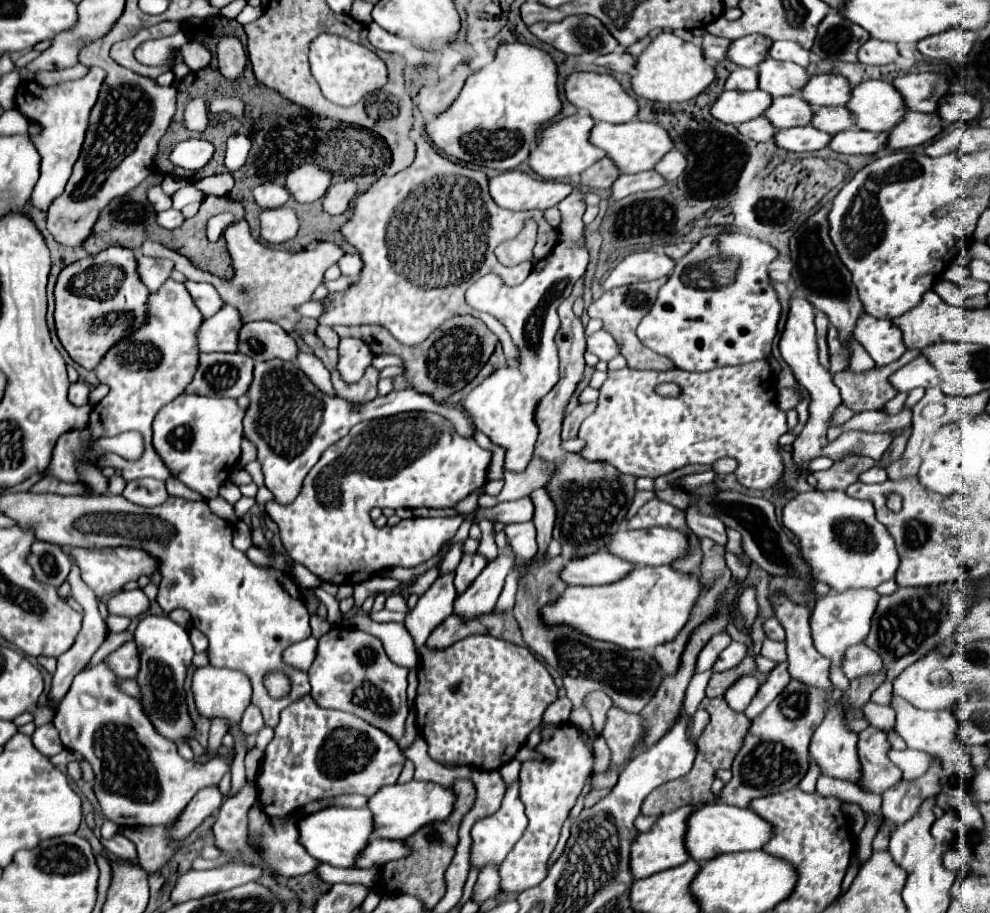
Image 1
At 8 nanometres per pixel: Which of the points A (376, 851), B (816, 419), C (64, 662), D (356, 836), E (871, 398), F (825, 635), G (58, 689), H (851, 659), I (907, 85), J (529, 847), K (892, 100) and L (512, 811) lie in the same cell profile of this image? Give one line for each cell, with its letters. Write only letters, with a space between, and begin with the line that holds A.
A
B
C G
D
E
F
H
I
J
K
L

